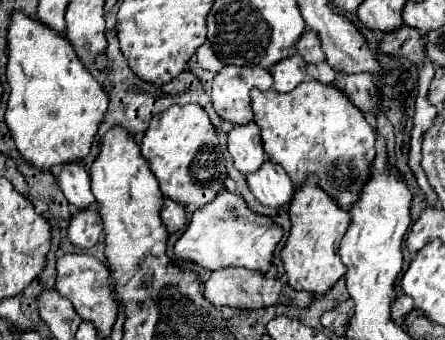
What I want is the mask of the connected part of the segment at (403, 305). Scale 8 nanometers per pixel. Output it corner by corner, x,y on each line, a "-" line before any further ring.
396,292
394,302
392,302
392,320
394,320
396,324
400,324
402,318
404,318
408,312
412,312
412,310
414,310
414,306
412,306
412,298
406,296
406,294

